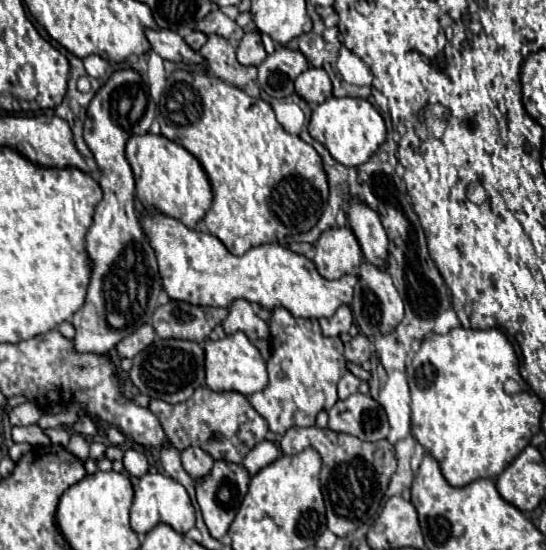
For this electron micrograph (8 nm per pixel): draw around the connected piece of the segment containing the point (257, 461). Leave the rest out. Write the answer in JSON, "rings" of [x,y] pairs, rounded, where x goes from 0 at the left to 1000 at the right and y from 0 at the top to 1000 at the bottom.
{"rings":[[[482,800],[478,807],[471,807],[441,840],[441,847],[456,858],[456,865],[467,865],[478,851],[493,847],[504,833],[511,829],[507,811],[496,800]]]}

